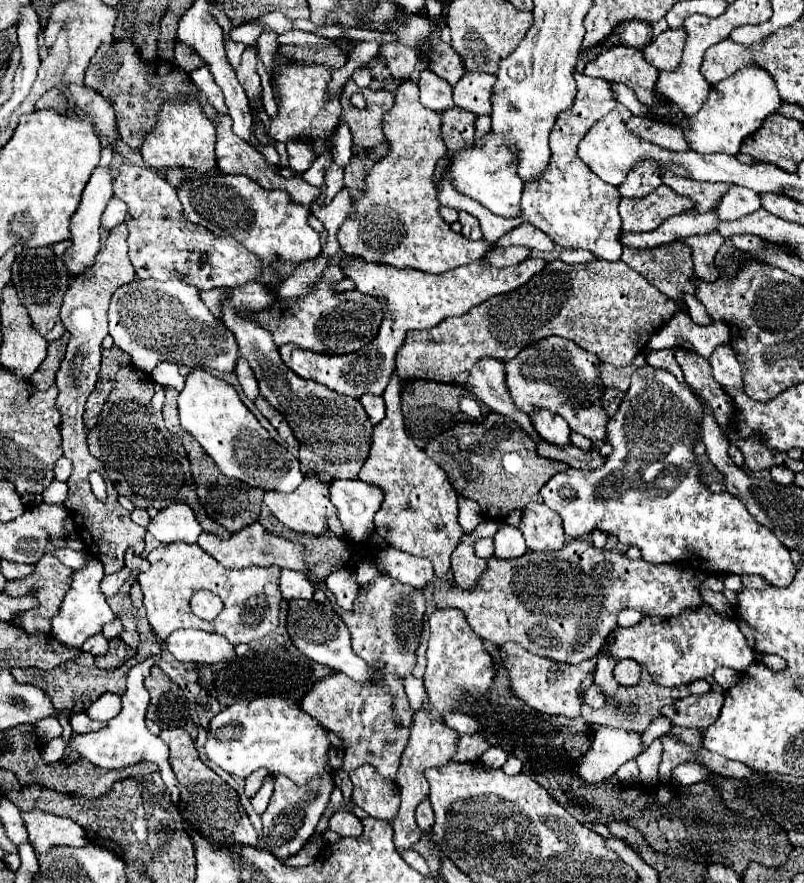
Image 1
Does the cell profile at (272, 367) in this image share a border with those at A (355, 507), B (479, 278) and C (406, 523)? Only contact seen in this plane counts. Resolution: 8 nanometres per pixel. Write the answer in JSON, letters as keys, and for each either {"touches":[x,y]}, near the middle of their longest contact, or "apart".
{"A":{"touches":[343,479]},"B":{"touches":[311,380]},"C":{"touches":[367,454]}}

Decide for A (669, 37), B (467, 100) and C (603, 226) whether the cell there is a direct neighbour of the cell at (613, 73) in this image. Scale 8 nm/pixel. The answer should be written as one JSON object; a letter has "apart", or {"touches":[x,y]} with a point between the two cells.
{"A":{"touches":[647,62]},"B":"apart","C":{"touches":[597,77]}}

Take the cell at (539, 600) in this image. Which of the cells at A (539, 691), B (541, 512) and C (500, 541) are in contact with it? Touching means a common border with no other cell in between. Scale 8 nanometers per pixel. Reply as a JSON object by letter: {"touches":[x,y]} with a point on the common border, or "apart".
{"A":{"touches":[543,656]},"B":{"touches":[549,550]},"C":{"touches":[511,558]}}

